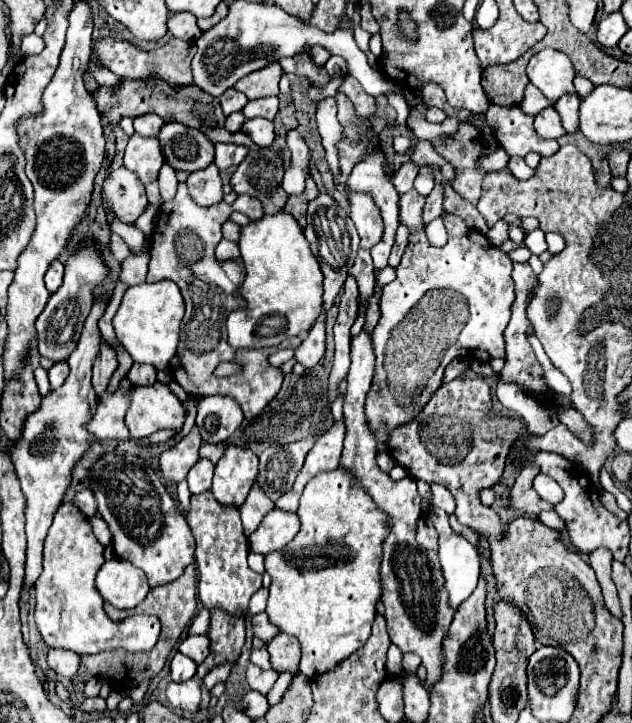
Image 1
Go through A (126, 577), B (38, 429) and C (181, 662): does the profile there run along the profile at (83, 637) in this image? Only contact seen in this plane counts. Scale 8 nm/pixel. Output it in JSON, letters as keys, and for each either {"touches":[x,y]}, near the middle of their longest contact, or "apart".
{"A":{"touches":[96,586]},"B":{"touches":[43,545]},"C":"apart"}

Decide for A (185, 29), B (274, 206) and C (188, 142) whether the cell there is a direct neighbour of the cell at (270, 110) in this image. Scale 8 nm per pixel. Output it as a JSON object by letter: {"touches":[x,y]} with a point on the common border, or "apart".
{"A":"apart","B":"apart","C":"apart"}

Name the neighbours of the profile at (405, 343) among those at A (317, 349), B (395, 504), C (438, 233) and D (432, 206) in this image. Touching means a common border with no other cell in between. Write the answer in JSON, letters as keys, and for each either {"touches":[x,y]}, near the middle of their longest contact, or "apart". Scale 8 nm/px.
{"A":"apart","B":{"touches":[368,392]},"C":{"touches":[445,230]},"D":{"touches":[422,211]}}

